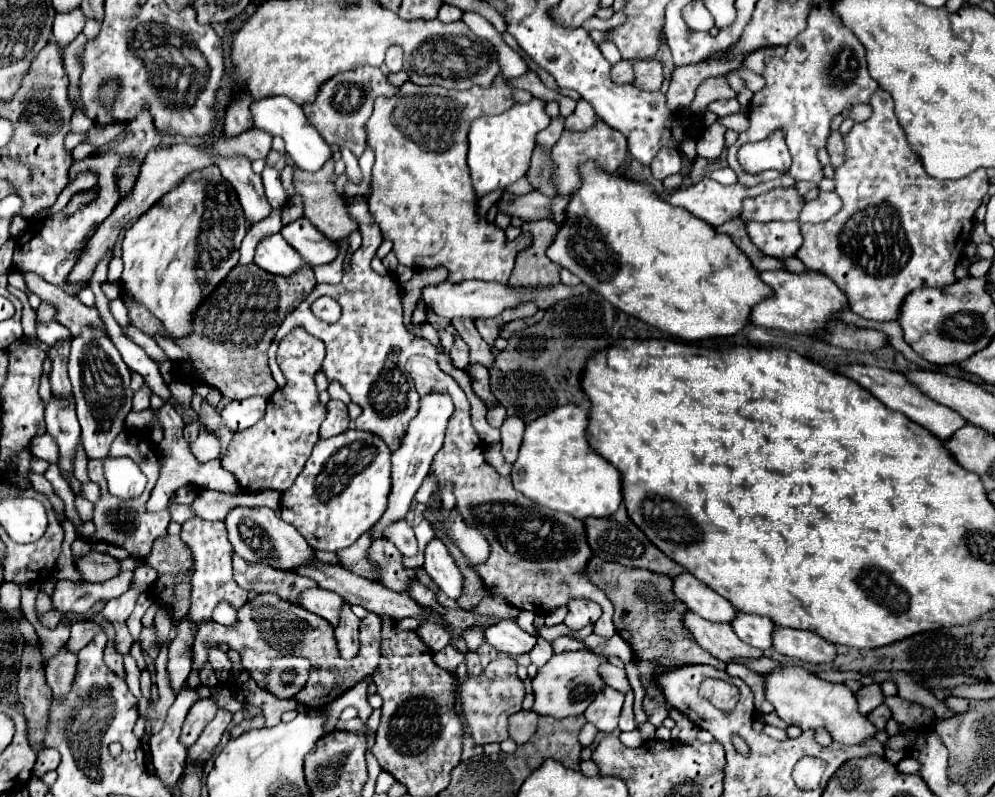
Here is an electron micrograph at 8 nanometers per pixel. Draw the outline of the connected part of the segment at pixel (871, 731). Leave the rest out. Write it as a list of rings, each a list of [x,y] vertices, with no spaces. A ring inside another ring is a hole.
[[[786,666],[784,670],[766,674],[766,700],[774,706],[774,710],[784,722],[794,724],[802,730],[810,730],[810,728],[816,730],[822,726],[830,732],[834,742],[846,746],[864,744],[868,738],[874,738],[878,732],[874,724],[868,720],[868,716],[858,712],[856,696],[848,686],[826,682],[798,666]]]

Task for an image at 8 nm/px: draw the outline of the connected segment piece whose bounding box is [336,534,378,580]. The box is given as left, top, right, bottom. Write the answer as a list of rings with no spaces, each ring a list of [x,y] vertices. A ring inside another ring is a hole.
[[[362,534],[358,538],[356,544],[348,546],[346,550],[336,552],[344,564],[344,568],[348,568],[354,574],[360,574],[368,580],[378,580],[376,578],[376,566],[372,566],[372,562],[368,562],[368,546],[372,544],[372,538],[368,538],[368,534]]]

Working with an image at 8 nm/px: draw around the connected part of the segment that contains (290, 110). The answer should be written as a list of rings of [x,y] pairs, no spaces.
[[[274,96],[274,98],[264,98],[260,102],[254,102],[250,106],[252,116],[254,116],[254,126],[260,130],[266,130],[274,136],[282,136],[286,142],[286,152],[292,158],[292,162],[304,170],[304,172],[316,172],[320,170],[330,158],[332,158],[332,150],[330,146],[324,142],[324,138],[314,130],[314,126],[308,122],[308,118],[304,116],[304,110],[300,106],[296,106],[290,98],[286,96]]]

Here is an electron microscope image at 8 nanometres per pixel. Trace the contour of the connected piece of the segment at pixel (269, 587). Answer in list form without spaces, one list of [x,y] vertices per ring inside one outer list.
[[[234,556],[234,580],[246,588],[256,592],[276,592],[282,600],[298,602],[300,590],[316,586],[316,582],[308,576],[300,576],[296,572],[272,570],[270,566],[252,566],[240,556]]]

